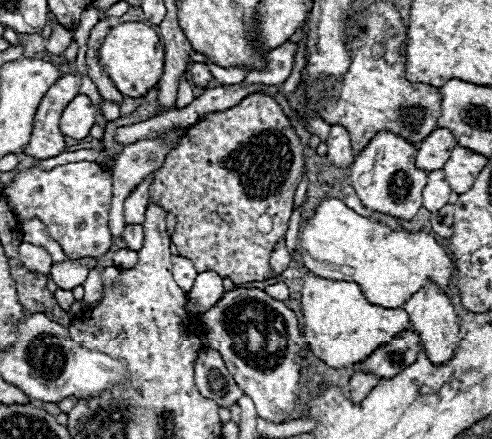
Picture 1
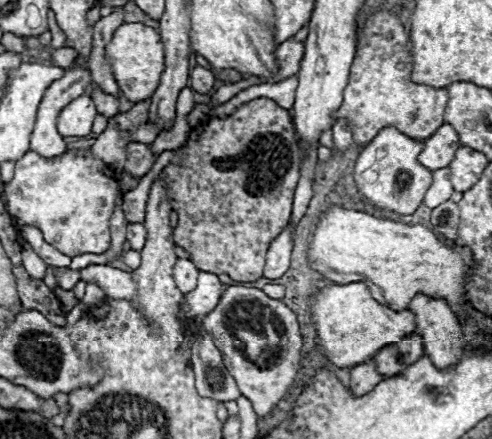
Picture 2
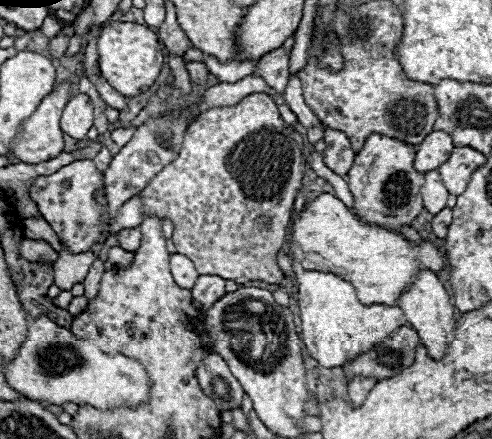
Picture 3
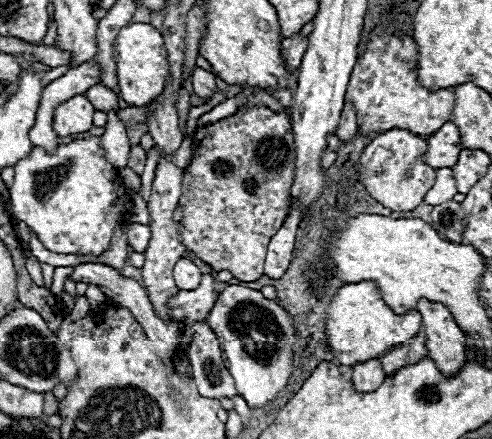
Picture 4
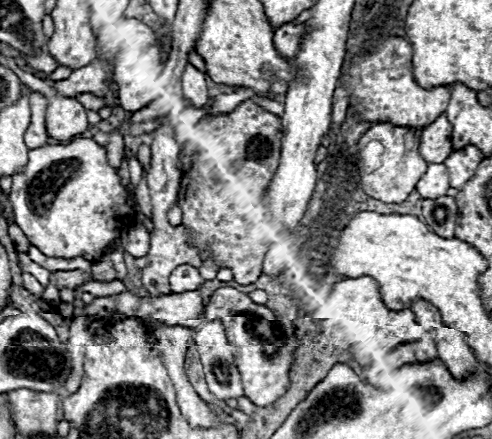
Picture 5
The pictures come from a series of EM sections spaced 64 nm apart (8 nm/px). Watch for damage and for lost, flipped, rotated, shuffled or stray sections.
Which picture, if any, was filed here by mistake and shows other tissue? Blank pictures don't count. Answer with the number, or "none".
none

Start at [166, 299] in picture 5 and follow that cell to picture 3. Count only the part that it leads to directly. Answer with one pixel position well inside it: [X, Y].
[209, 288]

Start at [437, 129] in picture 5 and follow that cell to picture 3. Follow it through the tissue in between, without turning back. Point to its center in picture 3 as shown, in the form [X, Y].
[435, 151]

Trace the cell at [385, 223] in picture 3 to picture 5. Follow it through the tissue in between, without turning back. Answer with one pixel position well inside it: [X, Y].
[401, 170]

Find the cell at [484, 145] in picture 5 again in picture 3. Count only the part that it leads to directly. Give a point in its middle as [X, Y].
[474, 114]

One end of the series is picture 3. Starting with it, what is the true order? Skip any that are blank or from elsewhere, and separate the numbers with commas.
3, 1, 2, 4, 5

